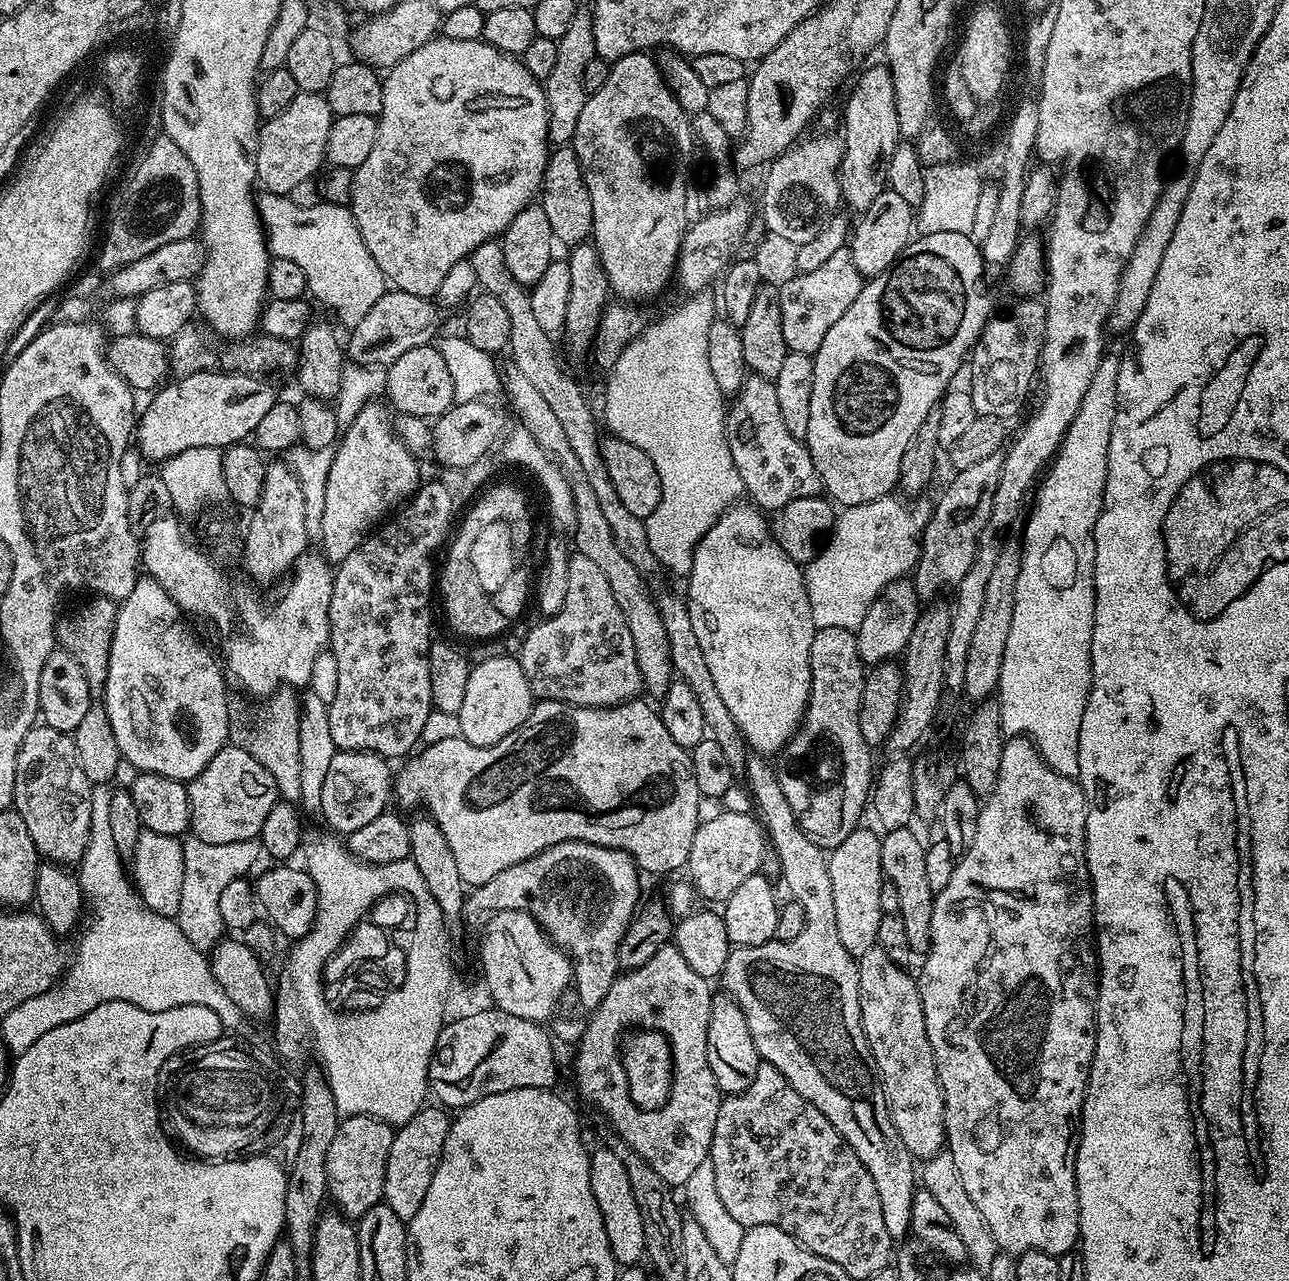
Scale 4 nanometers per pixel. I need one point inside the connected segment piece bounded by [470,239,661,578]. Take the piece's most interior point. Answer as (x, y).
(532, 350)

